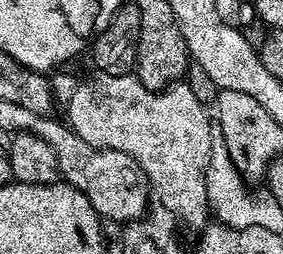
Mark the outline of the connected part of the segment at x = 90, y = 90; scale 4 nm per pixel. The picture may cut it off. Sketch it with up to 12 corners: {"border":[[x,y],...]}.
{"border":[[185,80],[78,81],[67,122],[143,168],[170,219],[211,218],[215,126]]}

